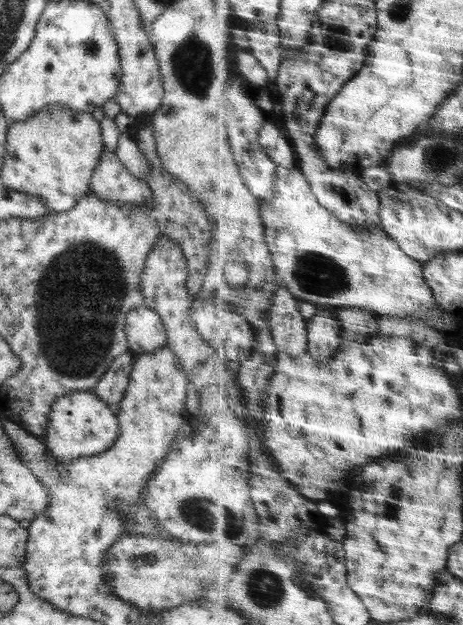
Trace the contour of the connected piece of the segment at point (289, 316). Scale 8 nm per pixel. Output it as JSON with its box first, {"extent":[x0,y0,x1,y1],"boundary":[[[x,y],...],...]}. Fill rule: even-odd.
{"extent":[269,278,309,358],"boundary":[[[279,278],[279,288],[269,309],[269,321],[278,349],[296,358],[309,354],[309,320],[299,308],[300,299]]]}

